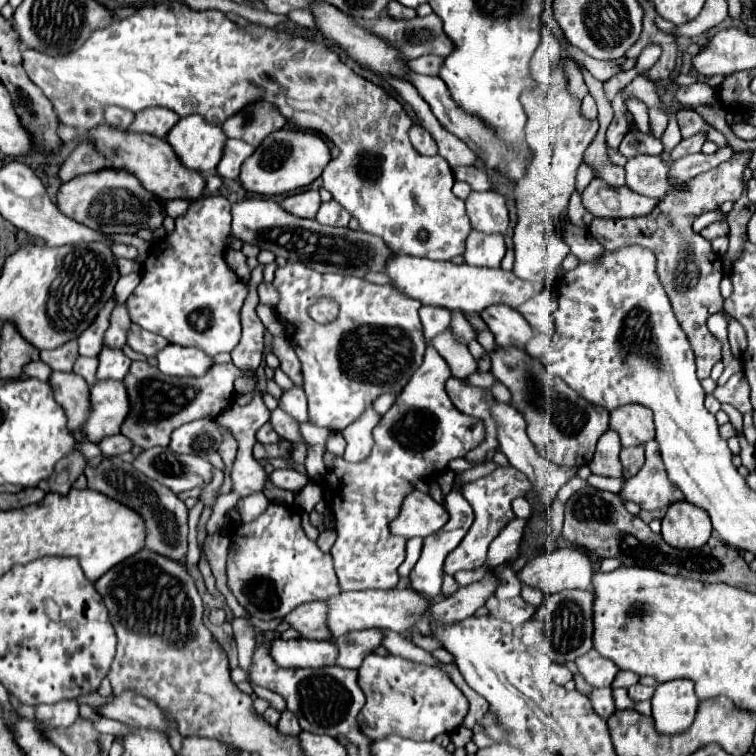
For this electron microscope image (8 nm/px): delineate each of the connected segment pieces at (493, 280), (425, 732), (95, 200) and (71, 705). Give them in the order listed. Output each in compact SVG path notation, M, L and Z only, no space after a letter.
M396 255L388 261L384 273L392 277L394 287L404 295L418 299L422 305L440 305L468 315L480 315L490 305L508 305L518 309L536 293L536 285L512 275L512 271L492 267L472 267L468 263L454 265L450 261L430 261L424 257Z
M370 653L358 669L358 683L366 695L366 705L358 715L358 725L372 741L384 739L386 735L432 741L436 735L450 733L460 727L468 713L466 695L440 667L412 663L396 655L380 657Z
M102 169L80 175L62 183L56 197L56 207L66 217L102 231L102 233L138 233L140 229L158 229L166 217L164 205L146 191L134 175L118 169Z
M66 699L66 701L54 703L54 705L38 705L36 717L42 725L48 725L48 727L70 725L78 719L78 701Z

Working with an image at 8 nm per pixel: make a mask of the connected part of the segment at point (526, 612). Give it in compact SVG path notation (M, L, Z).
M514 597L500 603L498 617L504 621L510 621L514 627L520 627L522 623L526 623L526 619L532 619L534 611L536 611L534 605L526 603L522 597Z

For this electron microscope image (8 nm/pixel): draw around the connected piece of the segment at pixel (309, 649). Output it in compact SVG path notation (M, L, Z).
M276 639L270 653L280 667L322 667L336 663L338 645L316 639Z

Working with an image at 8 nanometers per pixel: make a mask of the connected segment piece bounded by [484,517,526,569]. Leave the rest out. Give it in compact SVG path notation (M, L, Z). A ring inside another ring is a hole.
M514 517L514 519L494 537L494 541L490 543L490 547L488 547L488 559L486 559L484 567L494 569L496 565L502 565L502 557L514 559L514 557L516 557L518 543L520 543L520 539L522 539L524 527L526 527L526 521Z

